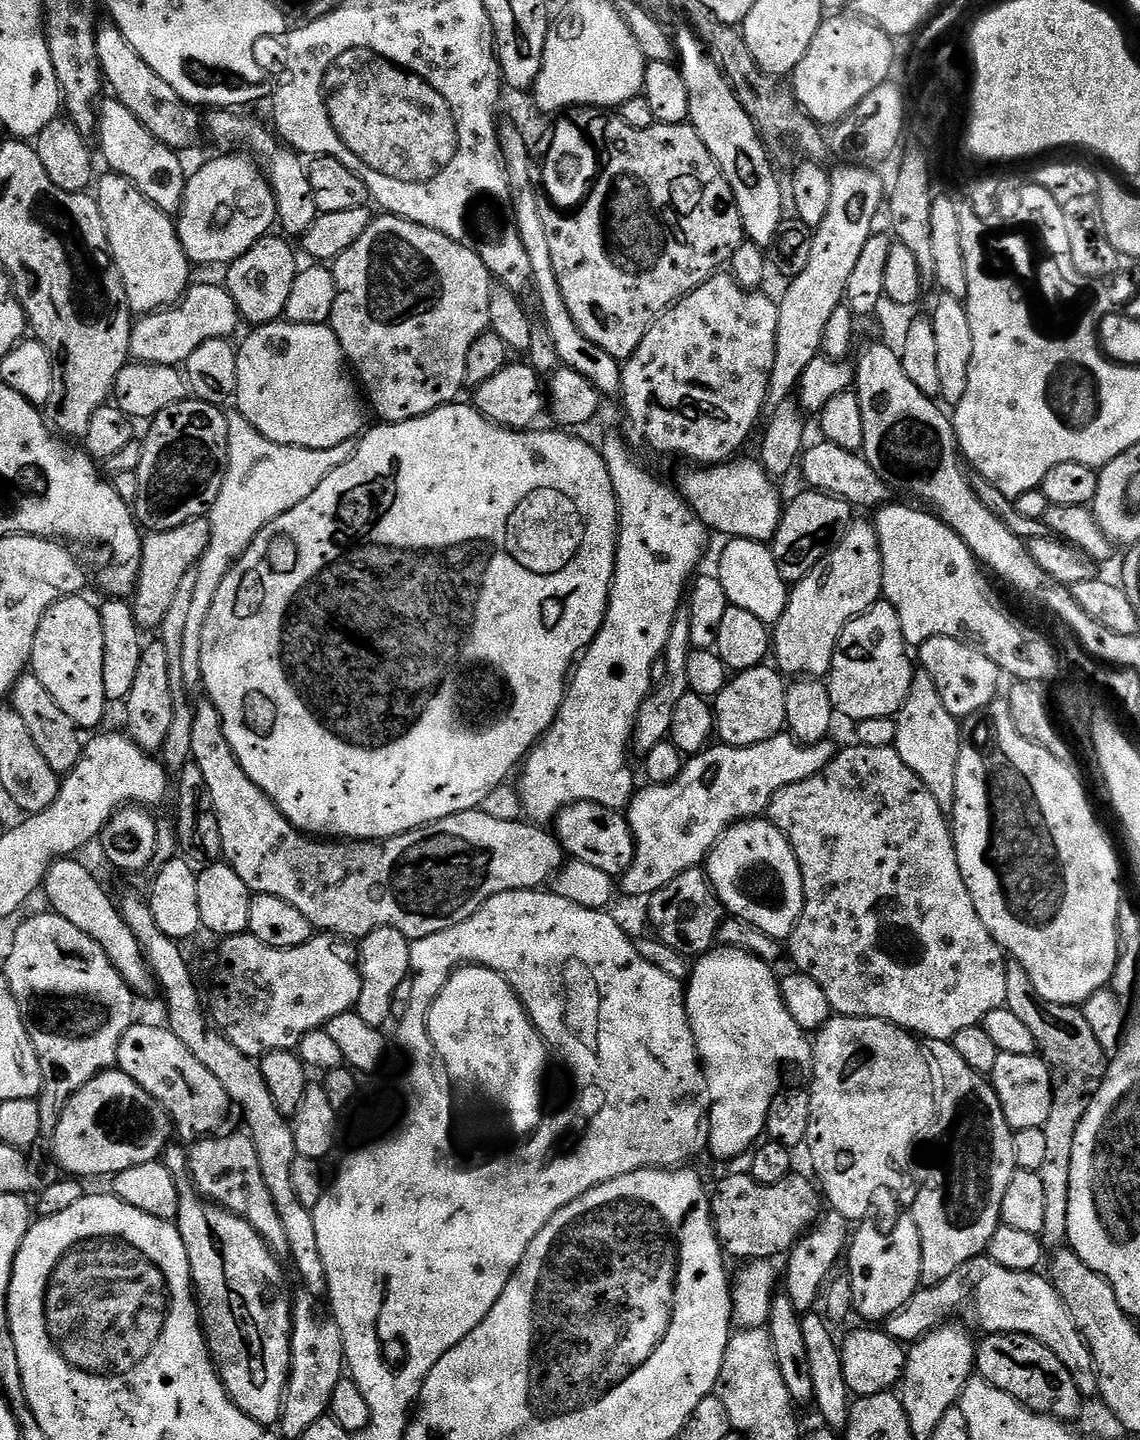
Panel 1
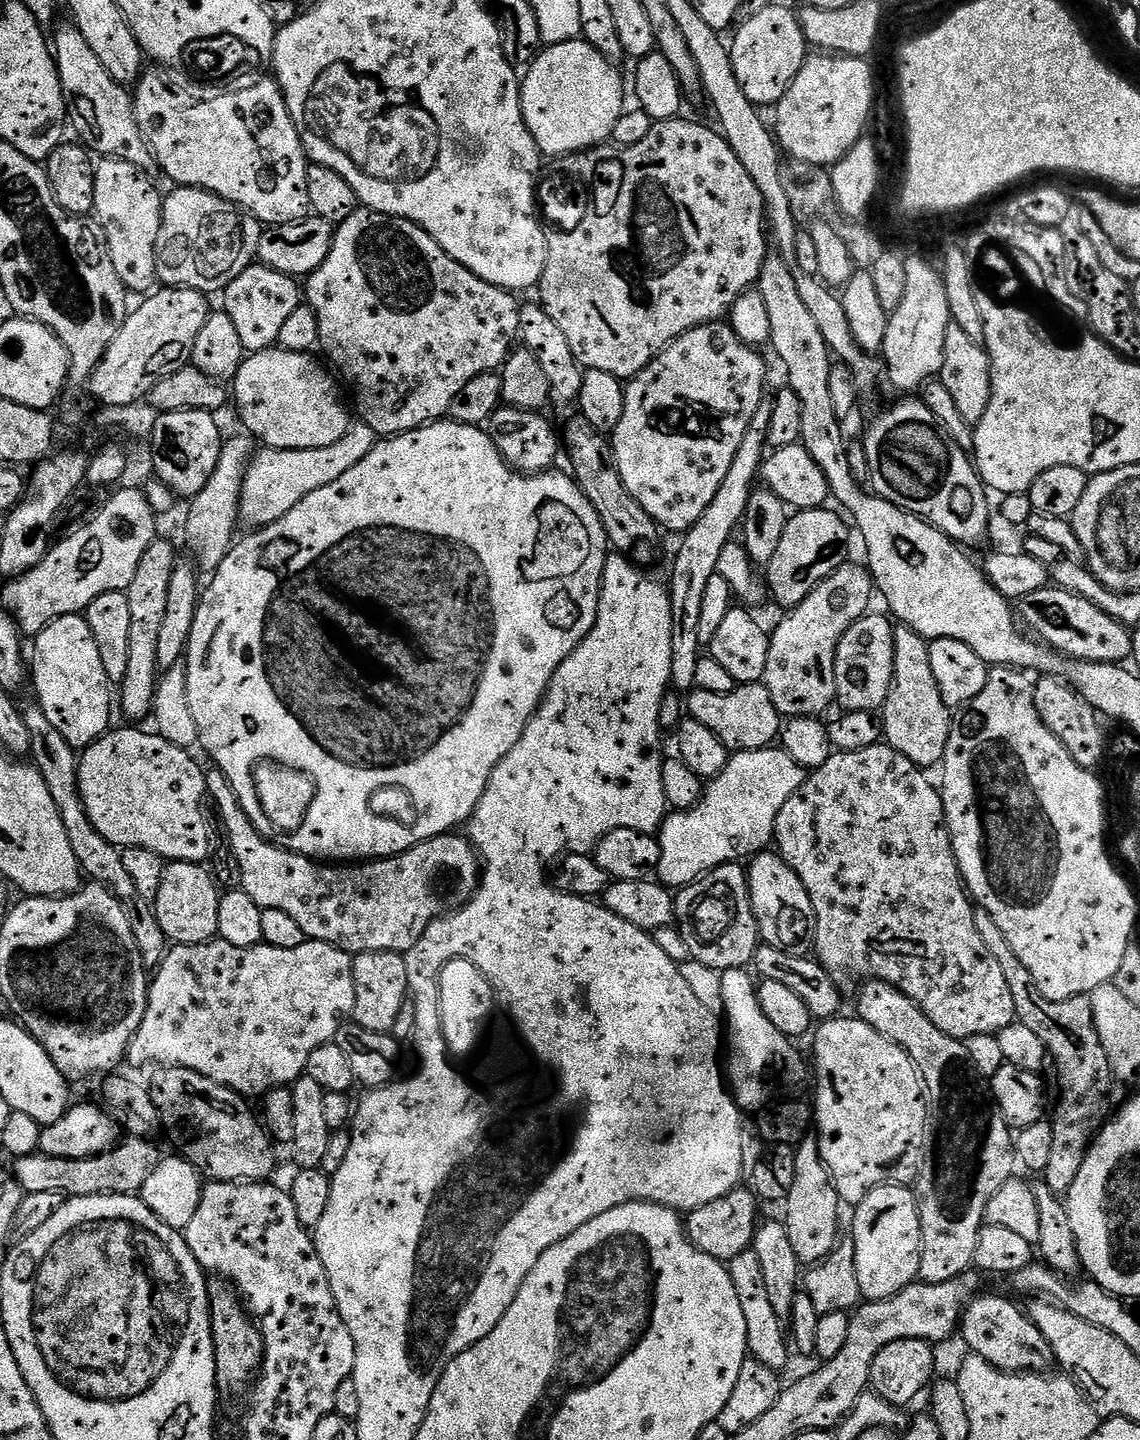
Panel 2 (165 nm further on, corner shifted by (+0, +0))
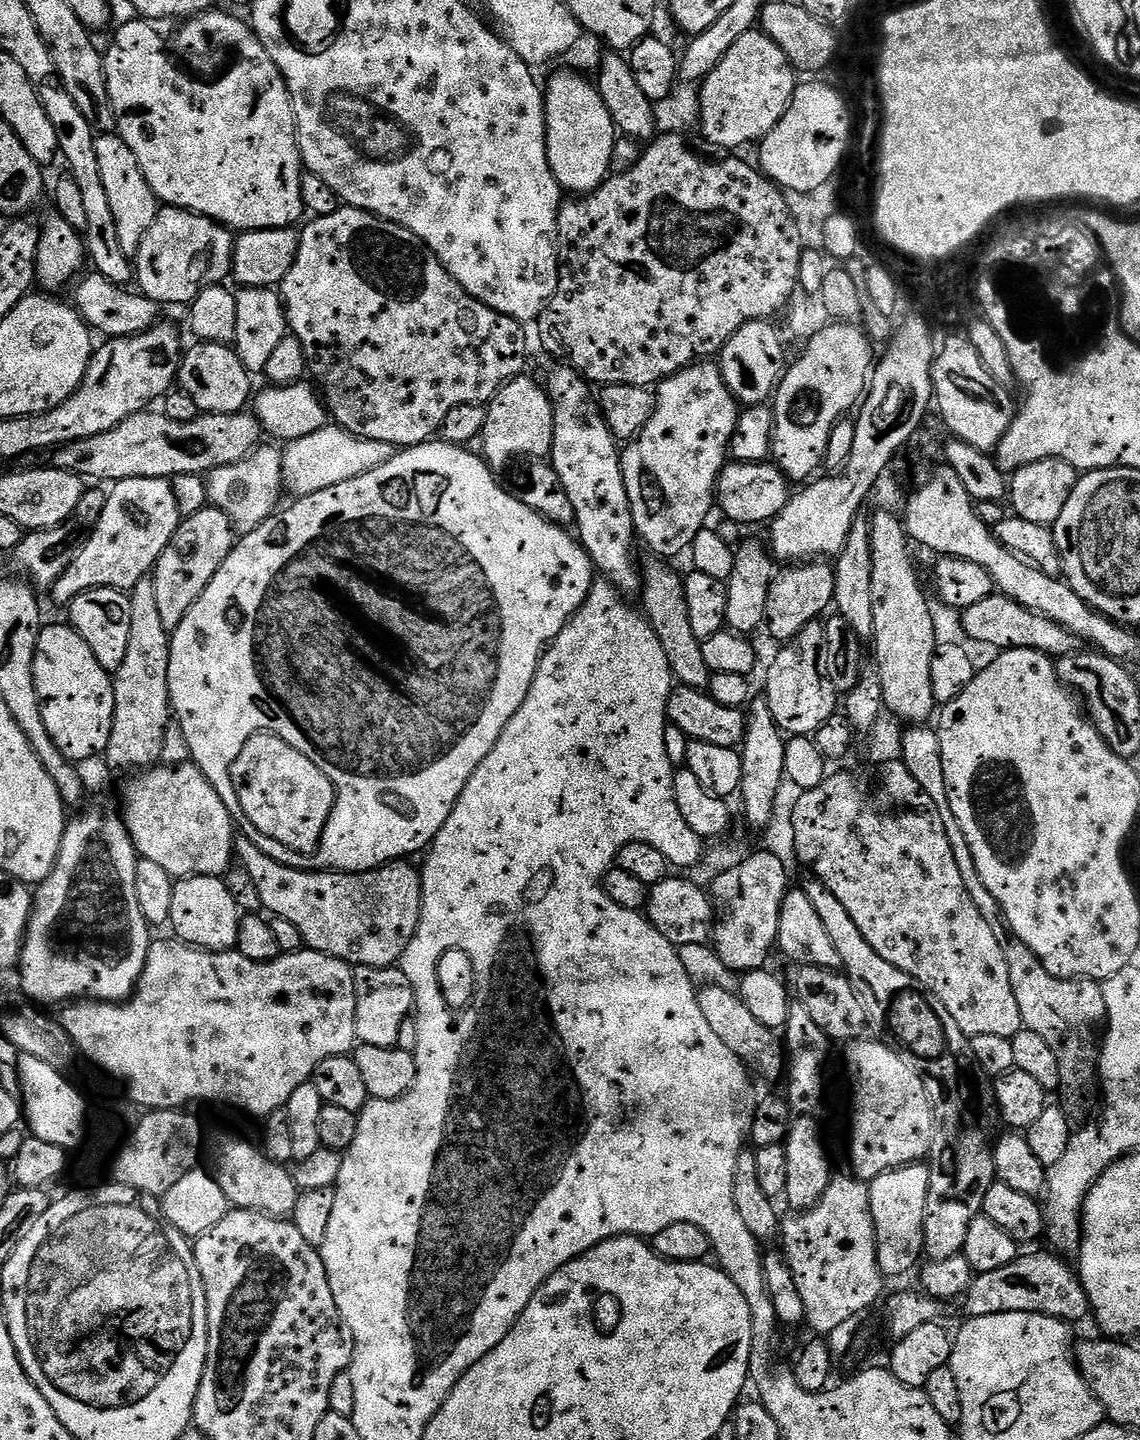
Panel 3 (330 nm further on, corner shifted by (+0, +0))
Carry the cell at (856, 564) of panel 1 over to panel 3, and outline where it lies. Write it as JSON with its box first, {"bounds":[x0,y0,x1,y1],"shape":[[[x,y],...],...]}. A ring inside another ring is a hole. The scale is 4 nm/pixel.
{"bounds":[768,622,838,737],"shape":[[[817,622],[808,624],[792,640],[783,645],[784,648],[772,660],[768,668],[768,709],[774,718],[774,722],[780,727],[781,732],[789,737],[807,736],[811,737],[838,712],[838,693],[834,682],[828,680],[828,674],[824,666],[824,630],[825,625]]]}

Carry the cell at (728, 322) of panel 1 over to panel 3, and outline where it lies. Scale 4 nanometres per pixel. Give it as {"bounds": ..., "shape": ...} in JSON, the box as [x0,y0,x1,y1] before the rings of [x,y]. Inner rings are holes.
{"bounds":[620,362,742,558],"shape":[[[697,362],[690,364],[682,369],[681,372],[676,372],[670,378],[661,380],[658,387],[655,389],[656,409],[650,418],[650,422],[646,422],[646,426],[636,435],[636,439],[627,441],[623,445],[622,455],[620,457],[620,465],[622,466],[622,474],[626,482],[626,494],[630,498],[630,510],[632,511],[632,524],[636,528],[636,535],[649,548],[651,555],[656,558],[673,558],[679,552],[687,553],[691,549],[694,538],[698,538],[698,534],[709,523],[708,515],[711,514],[712,508],[714,512],[714,501],[716,498],[716,483],[720,477],[720,472],[725,464],[730,460],[730,449],[732,447],[732,439],[734,438],[734,430],[740,421],[742,411],[741,405],[736,403],[736,400],[730,394],[730,390],[726,386],[726,382],[719,367],[712,362]]]}

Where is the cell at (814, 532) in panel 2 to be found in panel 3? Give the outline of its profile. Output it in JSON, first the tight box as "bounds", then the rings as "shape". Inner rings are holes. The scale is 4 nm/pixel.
{"bounds":[766,562,836,642],"shape":[[[800,562],[779,573],[773,579],[766,598],[766,629],[779,642],[792,640],[808,624],[817,623],[827,608],[834,604],[836,574],[828,562]]]}

